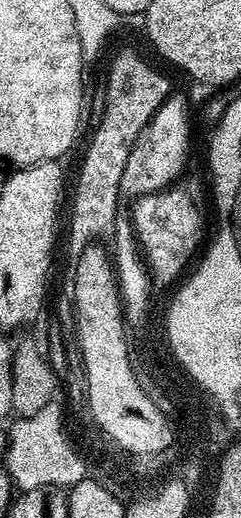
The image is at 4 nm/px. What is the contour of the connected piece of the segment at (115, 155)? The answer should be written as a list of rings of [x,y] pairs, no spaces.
[[[121,51],[110,61],[109,76],[105,79],[105,108],[93,131],[93,140],[83,151],[89,157],[89,163],[81,163],[85,166],[85,175],[79,171],[75,175],[75,183],[81,187],[81,199],[71,199],[77,206],[77,239],[88,239],[92,244],[98,235],[114,226],[119,215],[117,198],[123,195],[121,178],[132,146],[170,92],[168,77],[160,75],[135,52]]]

